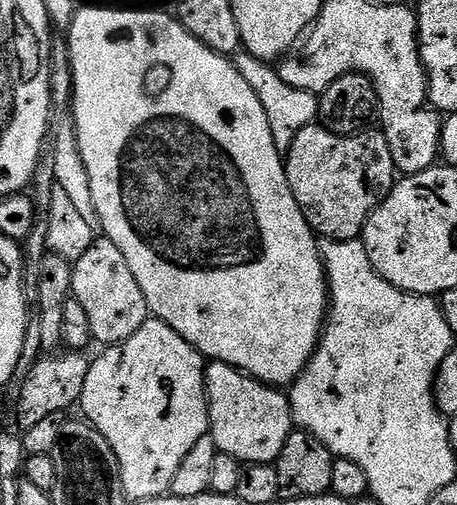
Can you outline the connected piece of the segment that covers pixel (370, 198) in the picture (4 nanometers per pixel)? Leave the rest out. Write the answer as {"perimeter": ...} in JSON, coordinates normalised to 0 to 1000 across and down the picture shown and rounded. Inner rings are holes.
{"perimeter":[[[681,244],[641,273],[639,289],[624,303],[628,358],[650,392],[681,457],[709,477],[783,475],[794,465],[803,434],[829,410],[832,396],[856,382],[869,362],[869,339],[851,301],[851,281],[836,259],[796,259],[781,269],[740,269],[709,253],[705,244]]]}

